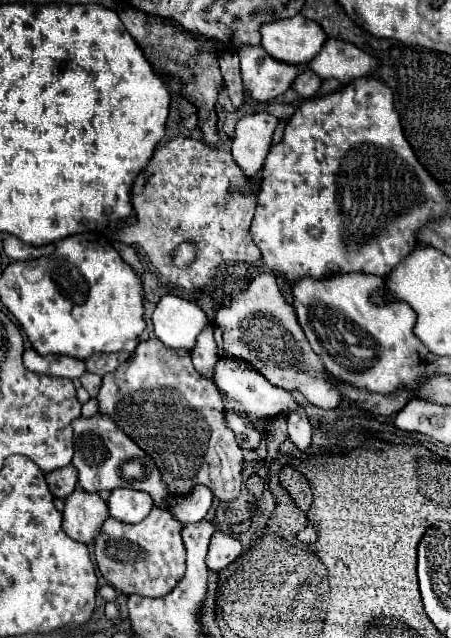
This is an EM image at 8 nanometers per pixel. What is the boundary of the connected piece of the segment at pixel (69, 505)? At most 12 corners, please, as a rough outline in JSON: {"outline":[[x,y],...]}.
{"outline":[[99,494],[65,500],[63,530],[91,546],[109,508]]}

